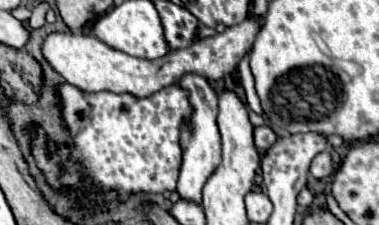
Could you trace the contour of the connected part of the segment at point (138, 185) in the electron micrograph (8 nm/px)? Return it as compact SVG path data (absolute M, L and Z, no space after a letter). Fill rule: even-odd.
M65 83L59 89L61 95L61 109L63 109L63 119L71 129L71 147L59 147L55 155L47 155L47 143L45 135L39 131L37 139L33 143L33 155L37 165L43 169L47 181L53 187L79 187L79 173L85 169L89 179L97 183L101 189L117 189L121 191L123 197L129 197L131 193L137 191L147 191L147 193L163 193L163 191L175 191L177 187L177 175L179 175L179 165L181 165L181 147L179 147L179 127L181 123L189 117L191 107L187 99L187 91L183 91L177 85L163 87L159 93L147 97L147 99L137 99L133 95L115 95L109 91L101 93L83 93L75 89L73 85ZM65 161L67 169L59 169L59 163Z

